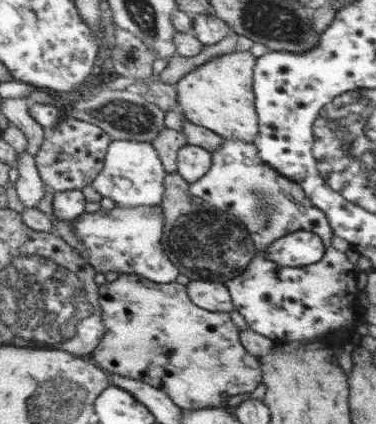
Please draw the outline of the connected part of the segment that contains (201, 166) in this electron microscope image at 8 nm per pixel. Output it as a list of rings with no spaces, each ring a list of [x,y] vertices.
[[[185,145],[177,151],[177,170],[187,182],[197,182],[209,169],[212,153],[195,145]]]

